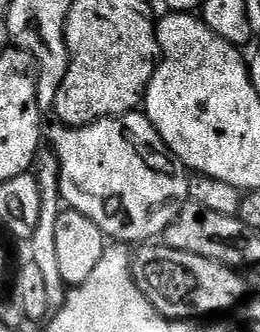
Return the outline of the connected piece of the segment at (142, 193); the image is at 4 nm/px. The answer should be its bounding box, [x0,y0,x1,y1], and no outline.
[48,112,190,244]

